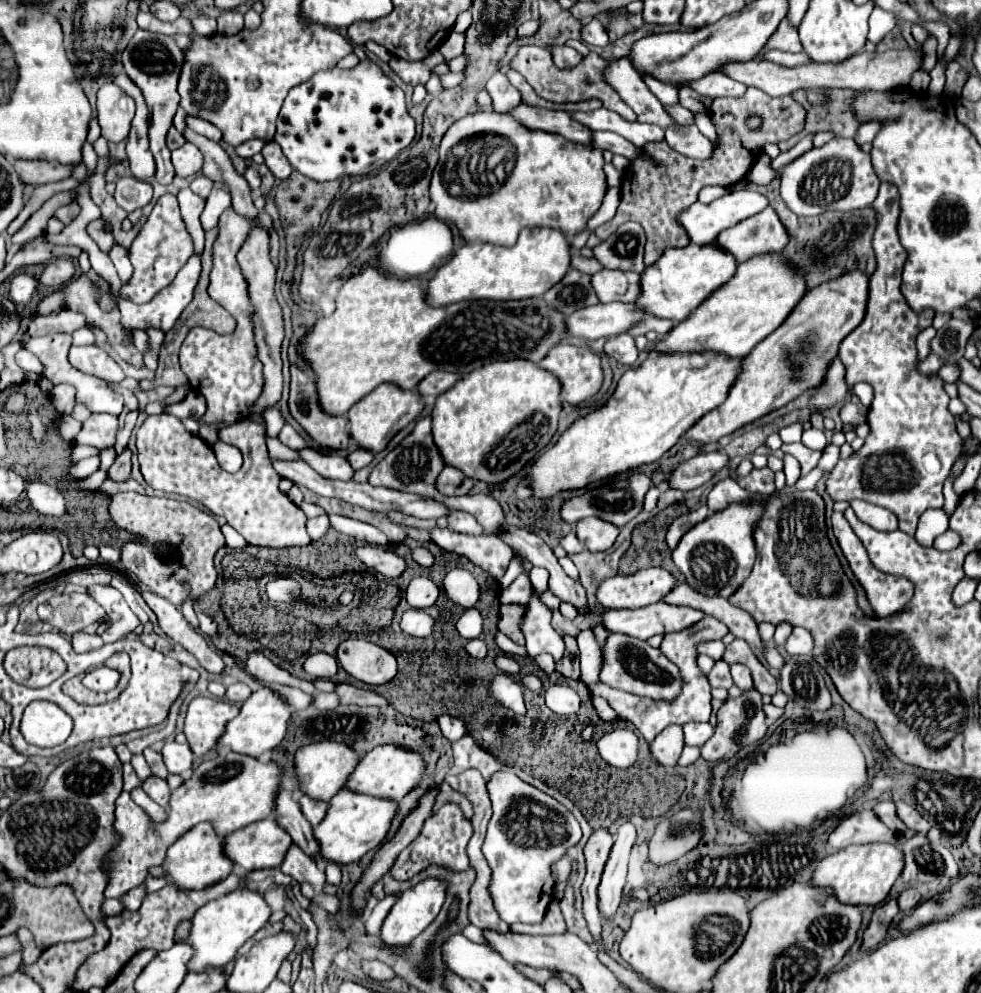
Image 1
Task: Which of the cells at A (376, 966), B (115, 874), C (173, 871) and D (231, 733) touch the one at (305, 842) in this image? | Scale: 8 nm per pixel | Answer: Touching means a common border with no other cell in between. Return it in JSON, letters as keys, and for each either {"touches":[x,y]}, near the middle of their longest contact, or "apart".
{"A":"apart","B":{"touches":[275,800]},"C":"apart","D":"apart"}

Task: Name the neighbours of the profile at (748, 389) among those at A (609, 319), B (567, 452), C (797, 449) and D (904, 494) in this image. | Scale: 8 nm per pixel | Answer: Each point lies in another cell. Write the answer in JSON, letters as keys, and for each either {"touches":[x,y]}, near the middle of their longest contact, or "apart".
{"A":"apart","B":{"touches":[720,403]},"C":"apart","D":{"touches":[862,319]}}

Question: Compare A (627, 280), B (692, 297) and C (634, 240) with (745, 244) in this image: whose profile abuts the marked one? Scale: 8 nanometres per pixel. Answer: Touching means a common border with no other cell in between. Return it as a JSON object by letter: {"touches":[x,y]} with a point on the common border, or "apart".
{"A":"apart","B":{"touches":[728,252]},"C":"apart"}

